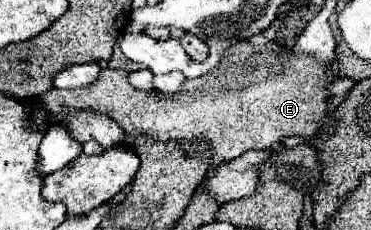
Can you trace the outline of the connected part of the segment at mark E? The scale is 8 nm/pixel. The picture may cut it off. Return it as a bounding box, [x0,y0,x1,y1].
[31,42,337,166]

